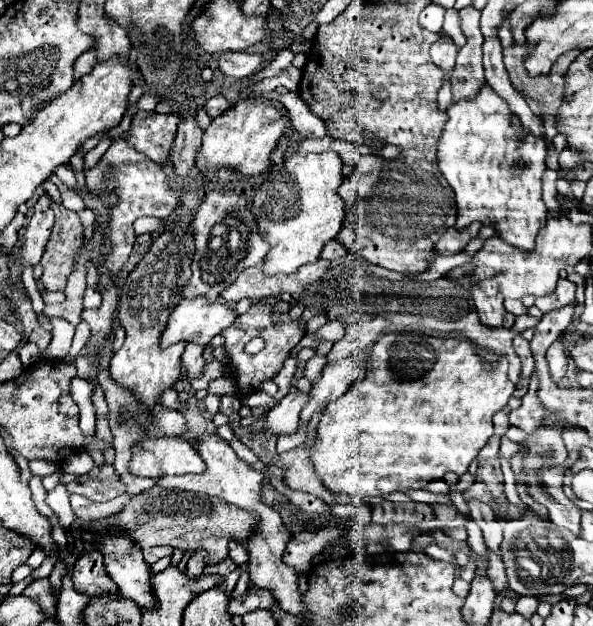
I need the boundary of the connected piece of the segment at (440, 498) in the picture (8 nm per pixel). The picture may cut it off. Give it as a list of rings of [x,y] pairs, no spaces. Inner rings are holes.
[[[407,491],[407,495],[419,503],[445,503],[445,505],[451,505],[451,499],[449,495],[435,495],[435,493],[429,493],[429,491]]]

